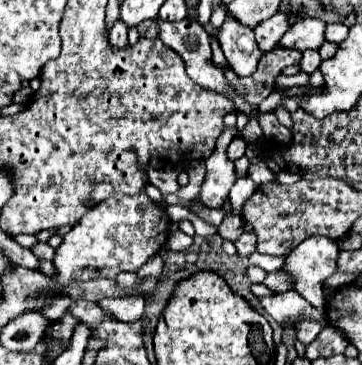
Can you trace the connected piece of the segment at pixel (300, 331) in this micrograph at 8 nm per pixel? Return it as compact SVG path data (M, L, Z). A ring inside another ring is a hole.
M305 322L305 324L301 324L301 328L297 328L297 338L299 338L301 344L307 346L313 338L317 338L317 334L321 330L323 330L321 324L317 324L317 322Z

